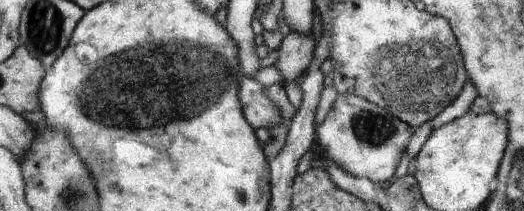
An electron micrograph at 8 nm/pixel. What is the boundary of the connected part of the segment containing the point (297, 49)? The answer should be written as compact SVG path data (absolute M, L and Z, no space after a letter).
M290 32L283 37L281 46L278 48L278 58L275 67L282 75L284 82L296 82L303 77L307 67L313 61L315 51L314 35L303 36L296 32Z

